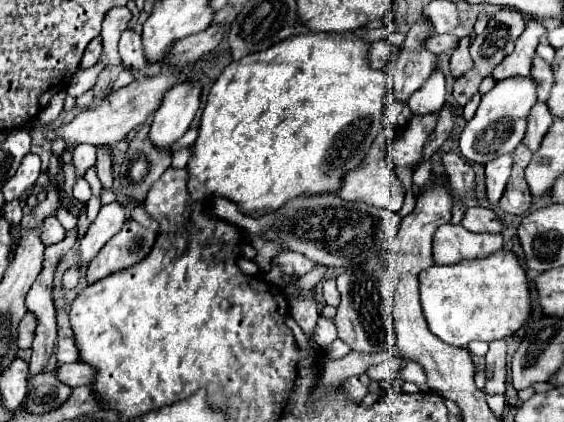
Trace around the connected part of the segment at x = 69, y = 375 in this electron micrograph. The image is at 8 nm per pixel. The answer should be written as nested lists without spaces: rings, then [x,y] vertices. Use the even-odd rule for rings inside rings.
[[[70,363],[70,365],[58,365],[58,379],[70,387],[80,387],[80,385],[92,385],[96,377],[94,367],[88,363]]]

